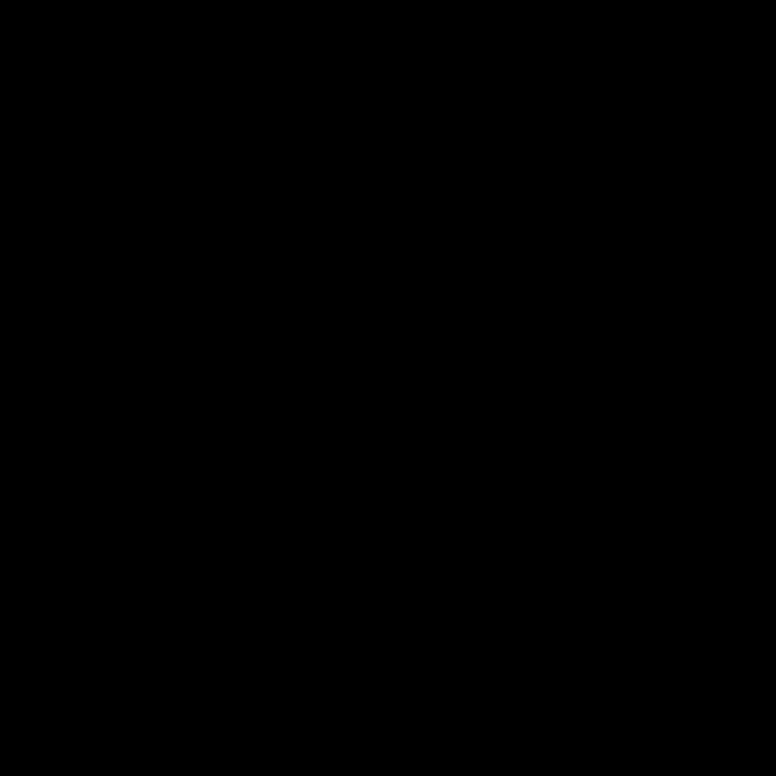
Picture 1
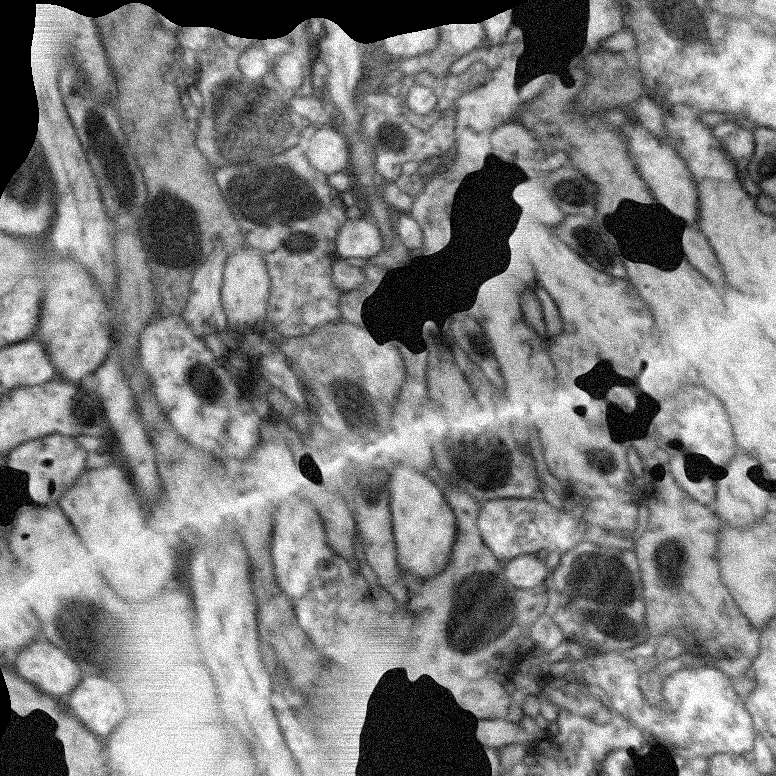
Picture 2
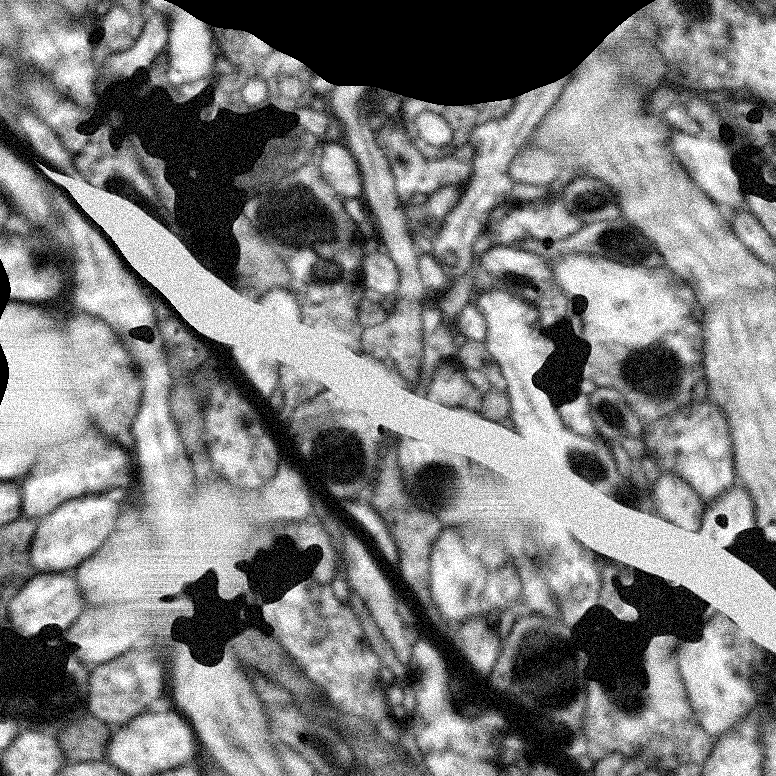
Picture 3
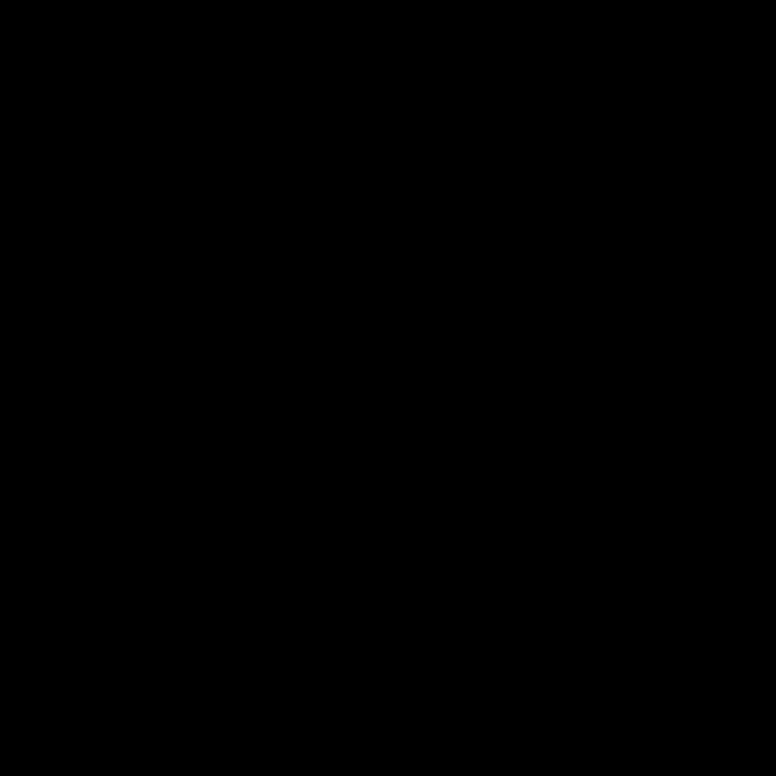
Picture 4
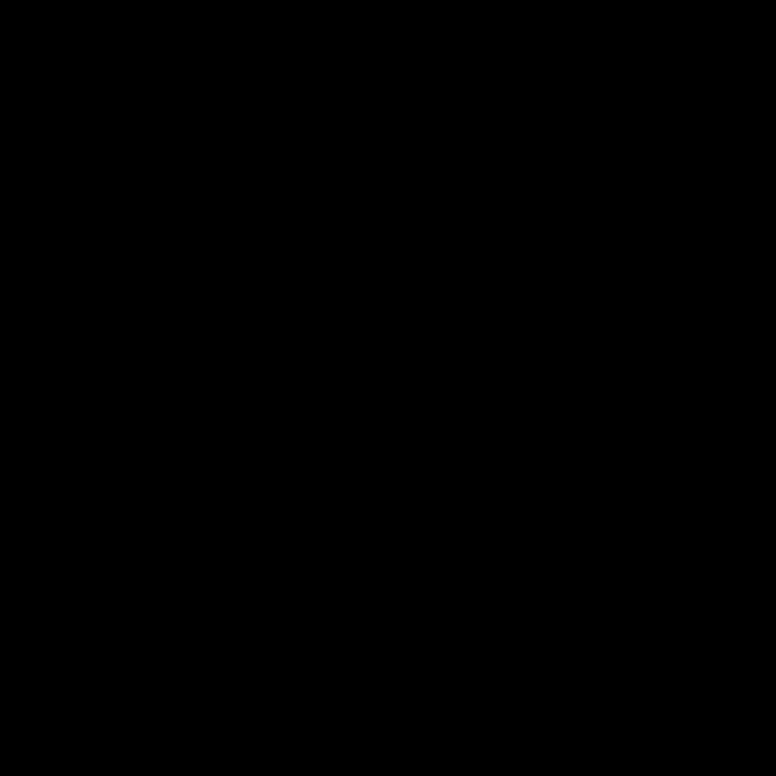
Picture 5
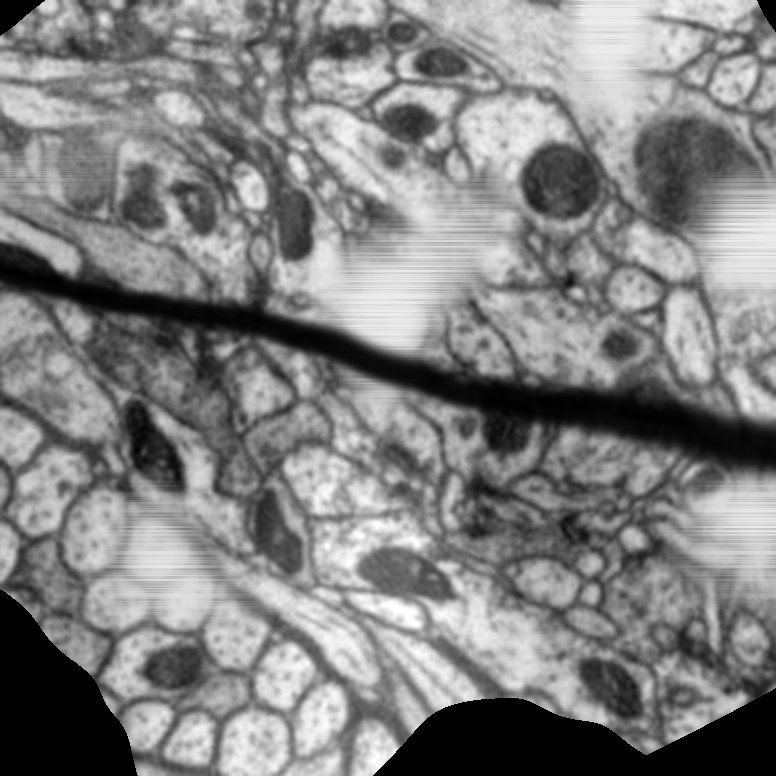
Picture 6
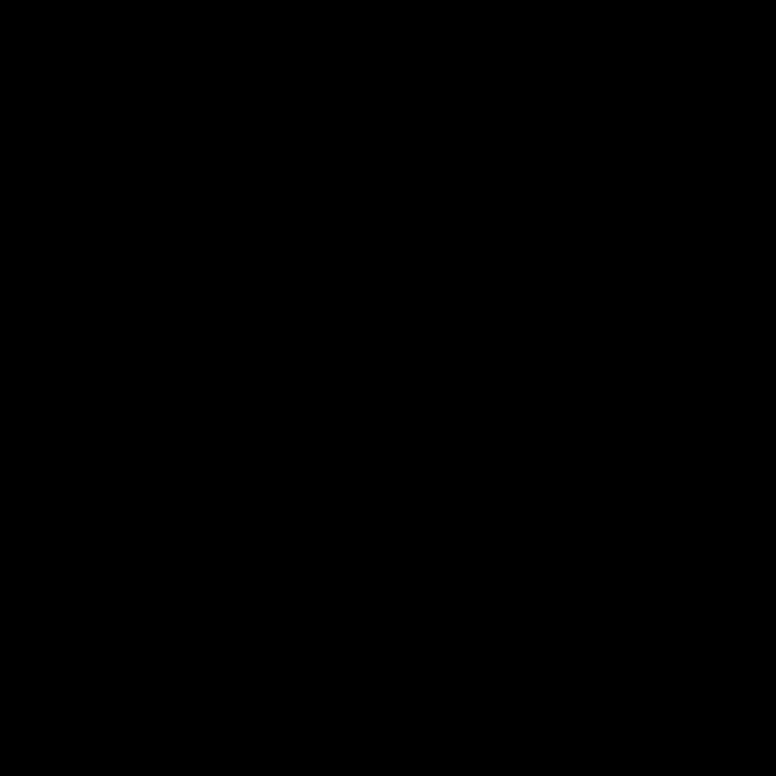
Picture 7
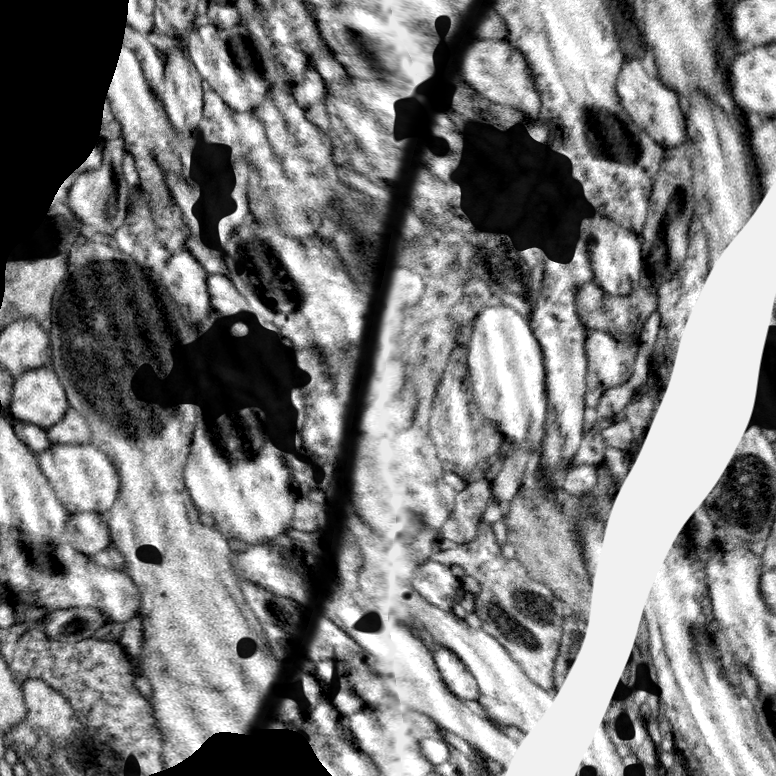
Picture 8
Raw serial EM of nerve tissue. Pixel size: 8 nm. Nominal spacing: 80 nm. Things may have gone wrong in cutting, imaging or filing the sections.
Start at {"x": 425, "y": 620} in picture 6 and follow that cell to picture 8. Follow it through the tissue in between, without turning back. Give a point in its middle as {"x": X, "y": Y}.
{"x": 659, "y": 112}

